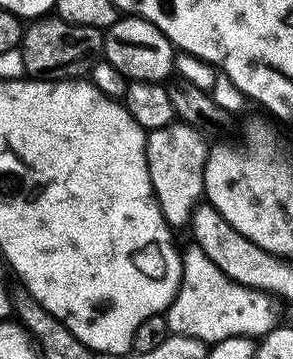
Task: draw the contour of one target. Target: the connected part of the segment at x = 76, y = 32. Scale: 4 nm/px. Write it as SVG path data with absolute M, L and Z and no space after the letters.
M40 17L26 24L21 52L28 76L58 81L90 76L103 54L103 31L98 27L77 25L58 17Z

